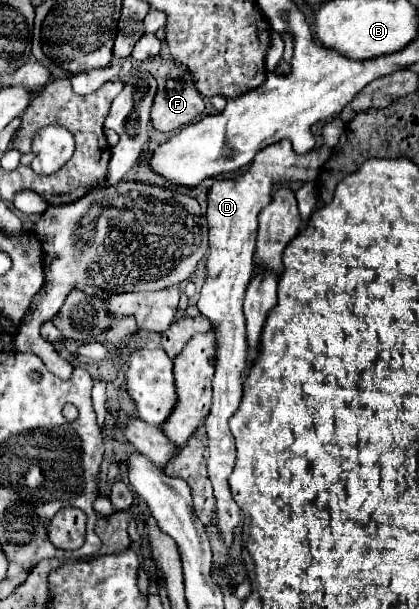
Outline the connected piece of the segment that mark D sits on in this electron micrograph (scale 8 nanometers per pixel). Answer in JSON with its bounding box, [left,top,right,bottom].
[197,139,331,549]

